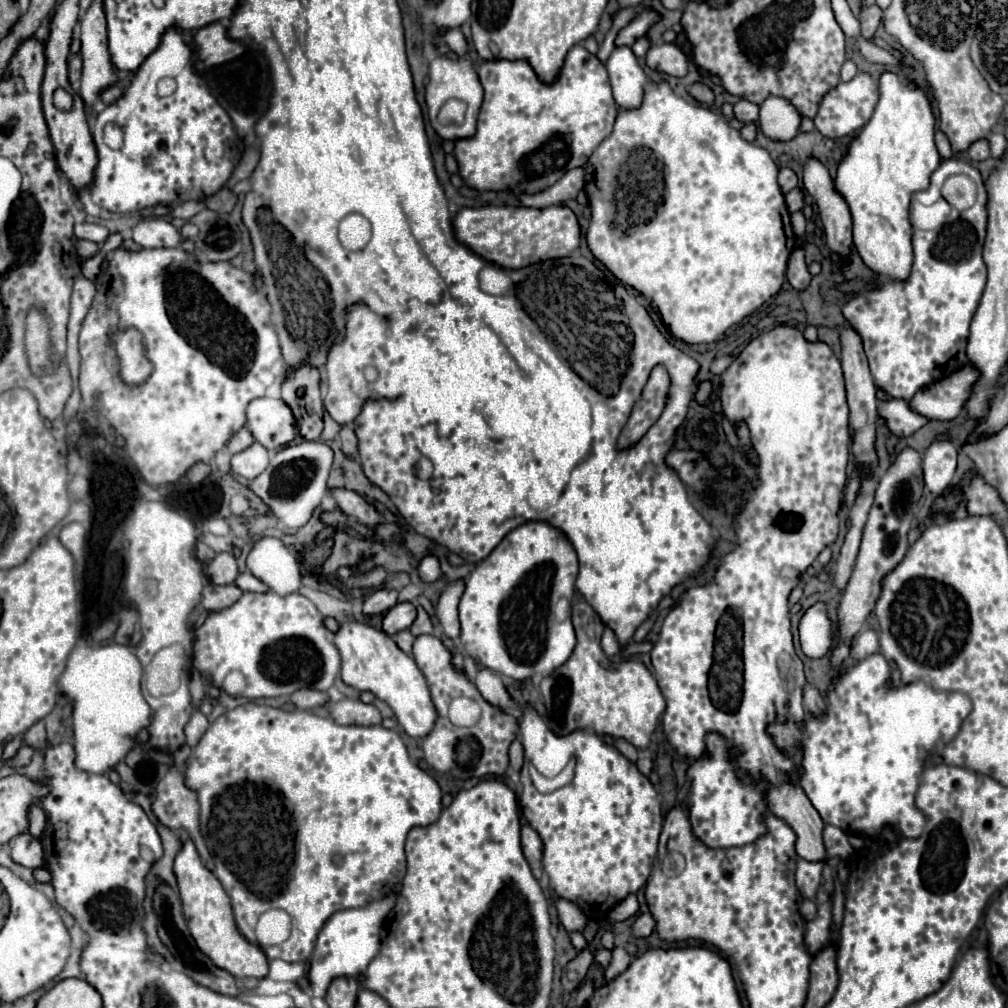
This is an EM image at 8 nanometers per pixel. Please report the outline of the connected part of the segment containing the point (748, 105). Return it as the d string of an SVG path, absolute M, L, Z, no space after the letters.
M738 100L738 102L734 104L734 116L736 116L740 122L744 122L744 124L756 122L756 120L758 120L758 106L752 104L750 100Z

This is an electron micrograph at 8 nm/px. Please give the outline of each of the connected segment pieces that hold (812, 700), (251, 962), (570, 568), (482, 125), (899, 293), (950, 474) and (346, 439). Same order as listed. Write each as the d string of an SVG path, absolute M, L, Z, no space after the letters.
M810 684L804 688L804 708L808 710L810 716L822 716L826 712L826 704L824 704L820 692Z
M186 840L176 856L174 862L174 874L178 880L180 888L180 898L182 898L182 908L184 908L184 918L188 924L188 930L192 938L196 940L196 946L210 956L210 960L218 966L234 974L236 978L264 978L268 974L268 958L262 952L258 944L248 942L236 928L234 922L234 912L230 898L226 896L220 880L202 864L192 840Z
M526 522L512 530L466 578L466 590L460 598L460 644L464 646L464 652L476 658L482 666L512 676L514 680L528 680L538 672L542 676L552 674L568 660L576 644L572 622L558 622L554 614L558 598L574 596L572 586L576 584L576 576L578 558L564 532L548 522Z
M576 44L568 50L566 58L564 58L564 64L558 72L558 78L552 82L552 84L546 84L542 82L534 68L530 66L528 60L476 60L474 62L476 66L476 72L478 72L478 80L484 88L484 102L482 102L482 108L480 108L480 116L478 116L478 128L476 128L476 134L470 136L470 138L464 138L464 140L454 140L454 158L458 162L458 174L462 176L464 184L468 188L474 188L474 190L512 190L514 194L536 194L536 192L542 192L546 190L548 186L552 186L558 178L562 178L564 172L572 170L572 168L578 168L578 166L584 166L590 158L590 154L596 150L596 146L610 136L612 132L612 124L616 120L616 102L612 98L612 88L608 84L608 72L606 72L606 66L594 56L590 54L582 44Z
M958 158L942 160L942 164L934 170L930 178L930 186L924 192L916 192L914 198L920 200L922 204L932 204L938 200L940 188L950 178L952 174L964 174L972 178L978 186L978 198L976 204L966 208L966 210L952 210L950 222L942 226L942 230L914 230L912 234L912 248L914 248L914 262L912 262L912 272L906 280L886 280L880 284L876 290L868 290L854 300L850 300L842 314L844 318L852 324L854 330L864 340L864 350L870 362L870 372L874 376L874 382L880 390L894 398L906 398L910 400L918 390L948 378L956 370L964 368L968 364L966 358L966 344L968 344L968 334L970 334L970 322L972 316L980 304L980 296L986 286L986 266L982 262L982 246L984 246L984 236L986 236L986 190L984 190L984 180L980 172Z
M948 440L934 442L924 454L922 460L924 482L934 496L940 496L952 484L956 472L956 460L958 460L958 450Z
M342 426L340 430L340 438L342 438L342 448L346 454L352 454L356 456L356 448L358 448L358 442L356 442L356 434L350 426Z

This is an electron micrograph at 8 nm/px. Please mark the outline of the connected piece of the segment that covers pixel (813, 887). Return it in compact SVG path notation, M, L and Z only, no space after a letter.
M808 860L798 862L796 886L798 886L800 894L808 900L816 898L816 892L822 884L822 866L824 866L824 862L808 862Z

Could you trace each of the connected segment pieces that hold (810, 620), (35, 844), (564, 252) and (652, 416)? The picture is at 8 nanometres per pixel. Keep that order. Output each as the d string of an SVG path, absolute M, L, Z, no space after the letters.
M814 604L800 620L800 644L802 652L810 658L822 658L834 644L830 620L824 604Z
M22 832L20 836L12 838L12 860L26 866L26 868L40 868L44 862L42 844L30 832Z
M480 206L462 208L454 220L454 234L476 256L506 270L518 270L542 260L570 256L580 244L580 226L574 212L566 206L548 208L514 208L514 206Z
M656 366L650 374L650 380L648 380L640 400L634 404L628 424L624 426L624 430L618 438L620 448L636 444L646 434L646 430L658 420L658 416L662 414L664 404L666 404L668 386L670 386L670 378L668 378L666 368Z

